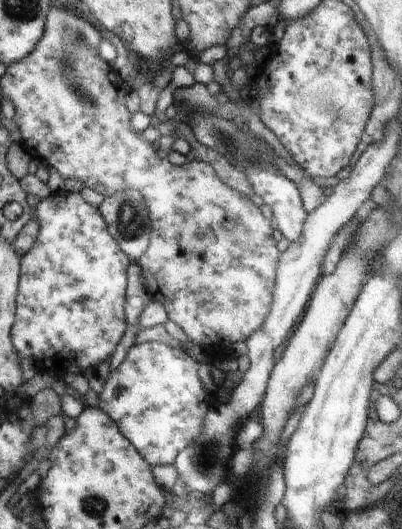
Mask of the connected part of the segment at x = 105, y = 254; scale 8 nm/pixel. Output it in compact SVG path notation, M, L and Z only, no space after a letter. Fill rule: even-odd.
M70 191L51 193L45 199L38 200L36 212L39 223L38 240L32 245L30 252L21 256L20 298L16 298L16 302L20 302L20 310L16 310L16 346L20 346L20 354L24 354L24 358L28 359L38 368L55 372L56 368L62 366L62 364L66 364L66 366L70 364L70 366L78 368L78 374L83 375L83 372L86 372L88 368L94 368L100 362L104 362L108 358L110 359L116 346L118 346L118 342L124 336L127 324L124 308L125 292L127 289L127 270L130 266L130 259L108 232L106 220L102 220L102 216L100 216L101 212L98 212L96 208L92 208L80 196L80 193L71 193Z

